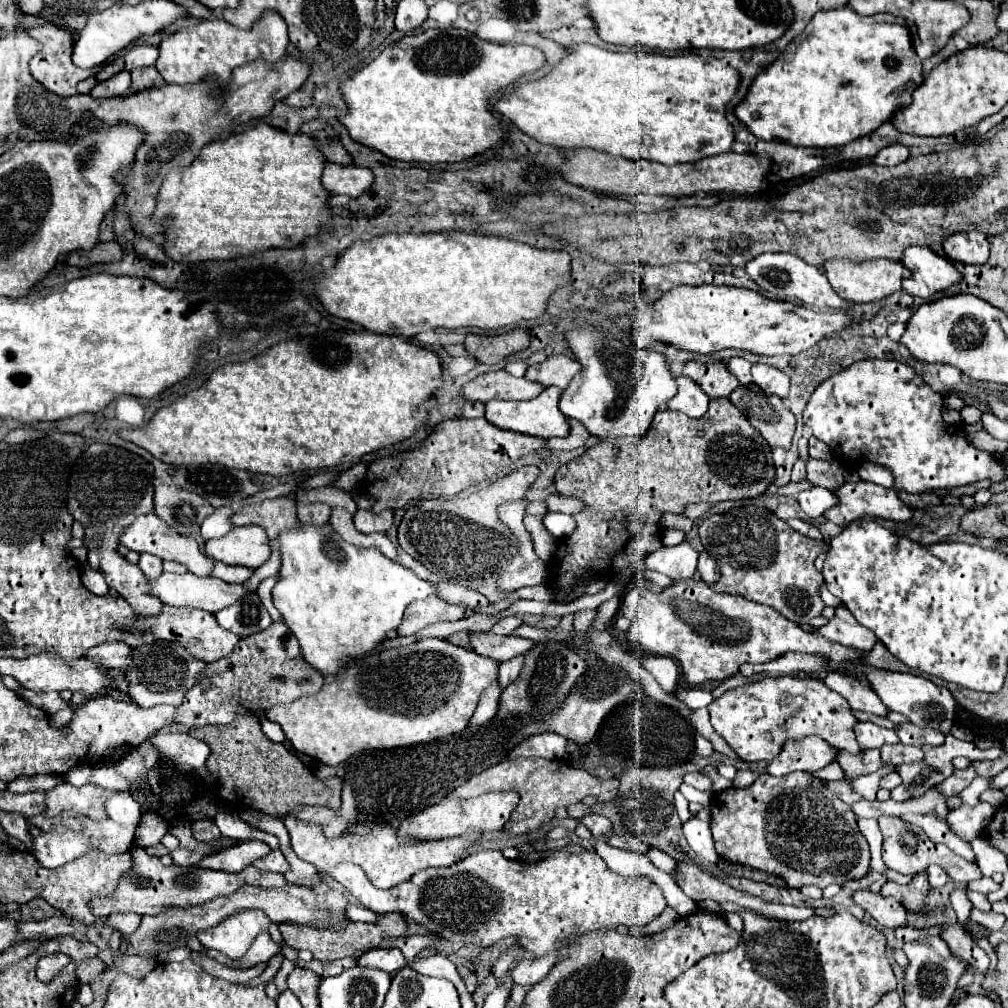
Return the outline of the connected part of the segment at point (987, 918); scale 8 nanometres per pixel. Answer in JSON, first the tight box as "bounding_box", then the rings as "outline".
{"bounding_box":[971,909,1005,931],"outline":[[[973,909],[971,911],[971,921],[989,927],[989,931],[999,931],[1005,923],[1005,915],[1003,913],[995,913],[995,911],[979,911]]]}

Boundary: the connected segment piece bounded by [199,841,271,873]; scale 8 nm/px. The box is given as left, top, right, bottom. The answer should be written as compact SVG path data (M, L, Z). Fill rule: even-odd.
M243 841L239 845L231 845L229 849L203 857L199 867L237 873L243 867L251 865L255 859L261 859L263 855L267 855L269 851L271 851L271 847L263 841Z

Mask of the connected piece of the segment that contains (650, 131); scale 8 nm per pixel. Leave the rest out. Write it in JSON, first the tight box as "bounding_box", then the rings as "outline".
{"bounding_box":[495,43,741,165],"outline":[[[581,43],[571,47],[567,57],[551,73],[503,95],[495,103],[495,109],[511,119],[523,133],[559,149],[591,147],[617,157],[649,159],[663,165],[695,163],[705,157],[729,153],[735,141],[725,113],[727,107],[733,107],[741,77],[737,69],[729,75],[719,73],[721,69],[721,59],[711,55],[679,53],[675,57],[665,57],[661,53],[643,51],[613,53],[597,45]]]}

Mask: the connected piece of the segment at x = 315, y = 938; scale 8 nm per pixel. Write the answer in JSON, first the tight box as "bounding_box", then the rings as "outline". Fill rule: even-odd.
{"bounding_box":[279,913,407,961],"outline":[[[387,913],[387,915],[377,915],[377,923],[353,923],[347,921],[339,929],[321,929],[321,927],[307,927],[307,925],[293,925],[293,923],[279,923],[279,931],[285,939],[285,943],[297,951],[309,949],[313,953],[313,959],[319,961],[335,961],[349,957],[359,951],[371,951],[377,947],[383,939],[393,939],[393,937],[403,937],[407,935],[407,921],[403,919],[401,913]]]}

